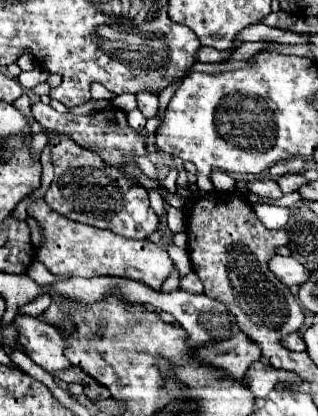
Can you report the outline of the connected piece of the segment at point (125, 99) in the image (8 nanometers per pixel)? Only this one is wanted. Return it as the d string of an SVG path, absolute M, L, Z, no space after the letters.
M121 94L121 96L115 96L113 98L113 106L129 112L133 108L137 108L137 100L135 100L135 94Z

